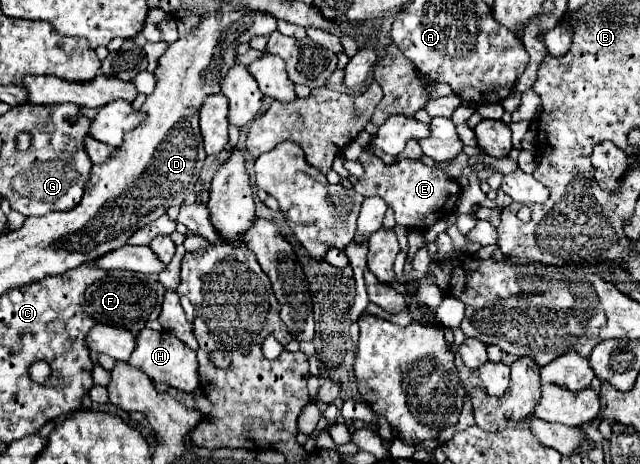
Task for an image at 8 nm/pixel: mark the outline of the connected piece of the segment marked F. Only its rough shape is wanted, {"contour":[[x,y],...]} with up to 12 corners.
{"contour":[[111,270],[85,292],[101,324],[141,332],[157,320],[165,286]]}

